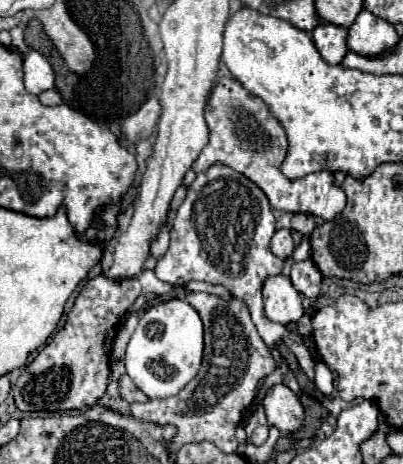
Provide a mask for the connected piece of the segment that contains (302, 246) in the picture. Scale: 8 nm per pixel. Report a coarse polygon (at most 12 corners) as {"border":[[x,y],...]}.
{"border":[[303,236],[291,257],[296,262],[311,259],[310,236]]}

